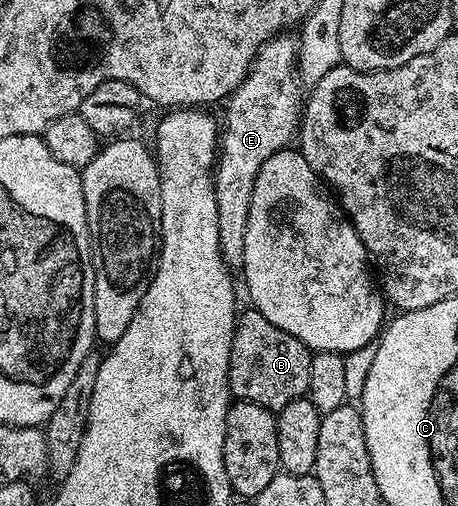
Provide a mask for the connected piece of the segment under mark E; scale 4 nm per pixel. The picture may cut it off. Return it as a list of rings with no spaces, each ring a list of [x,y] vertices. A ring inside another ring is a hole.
[[[282,35],[272,37],[257,53],[251,63],[249,74],[239,83],[239,87],[227,99],[225,121],[223,117],[223,138],[219,143],[219,156],[213,170],[213,186],[215,187],[215,207],[219,210],[219,247],[230,270],[244,270],[243,246],[247,243],[247,215],[251,211],[251,191],[255,189],[255,175],[259,175],[259,167],[271,159],[281,149],[290,148],[289,141],[298,136],[299,122],[303,112],[303,82],[297,71],[296,36]]]

